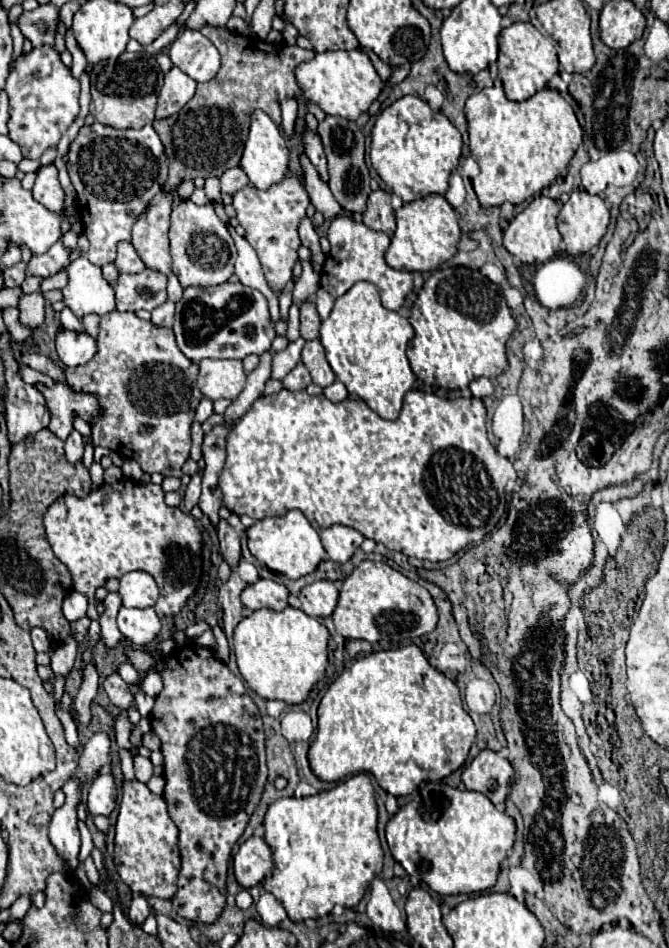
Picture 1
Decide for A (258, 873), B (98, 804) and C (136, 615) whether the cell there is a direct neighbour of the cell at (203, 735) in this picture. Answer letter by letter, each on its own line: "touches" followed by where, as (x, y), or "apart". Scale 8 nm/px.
A: touches (233, 854)
B: apart
C: touches (131, 642)

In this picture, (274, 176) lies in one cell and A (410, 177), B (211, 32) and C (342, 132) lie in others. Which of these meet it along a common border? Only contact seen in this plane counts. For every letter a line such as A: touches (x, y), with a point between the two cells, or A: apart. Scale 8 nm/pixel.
A: apart
B: touches (248, 128)
C: apart

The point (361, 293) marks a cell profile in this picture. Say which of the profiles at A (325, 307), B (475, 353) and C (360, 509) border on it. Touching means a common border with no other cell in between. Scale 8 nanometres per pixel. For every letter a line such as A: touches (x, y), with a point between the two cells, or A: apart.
A: touches (330, 311)
B: touches (408, 345)
C: touches (377, 413)

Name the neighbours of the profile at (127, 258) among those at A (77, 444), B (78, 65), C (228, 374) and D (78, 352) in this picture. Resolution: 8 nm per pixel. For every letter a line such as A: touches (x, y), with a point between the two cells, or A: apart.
A: apart
B: apart
C: apart
D: apart

